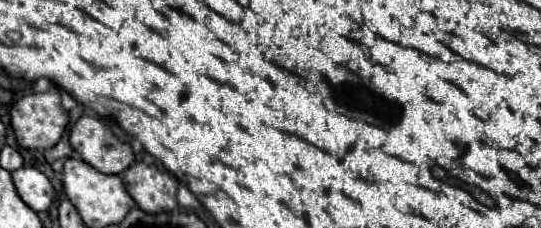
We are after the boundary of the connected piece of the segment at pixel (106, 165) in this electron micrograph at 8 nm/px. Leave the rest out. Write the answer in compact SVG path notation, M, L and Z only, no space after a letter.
M80 117L70 129L70 145L82 161L104 175L120 175L126 171L134 153L126 141L116 137L110 125L96 117Z

